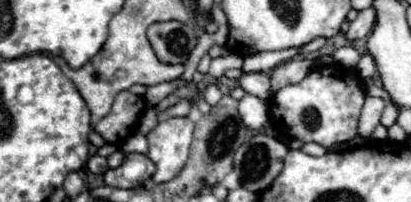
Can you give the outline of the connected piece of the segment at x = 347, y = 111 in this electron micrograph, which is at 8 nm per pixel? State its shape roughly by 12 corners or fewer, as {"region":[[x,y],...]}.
{"region":[[317,66],[275,92],[285,136],[331,148],[357,136],[355,72]]}

